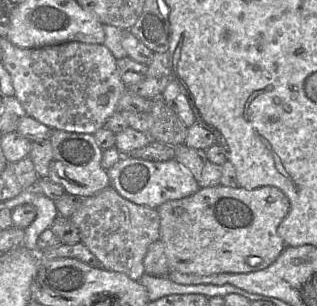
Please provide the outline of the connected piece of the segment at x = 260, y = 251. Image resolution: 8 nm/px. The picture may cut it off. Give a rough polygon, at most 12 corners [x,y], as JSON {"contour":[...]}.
{"contour":[[221,184],[163,203],[170,270],[267,268],[287,196]]}

